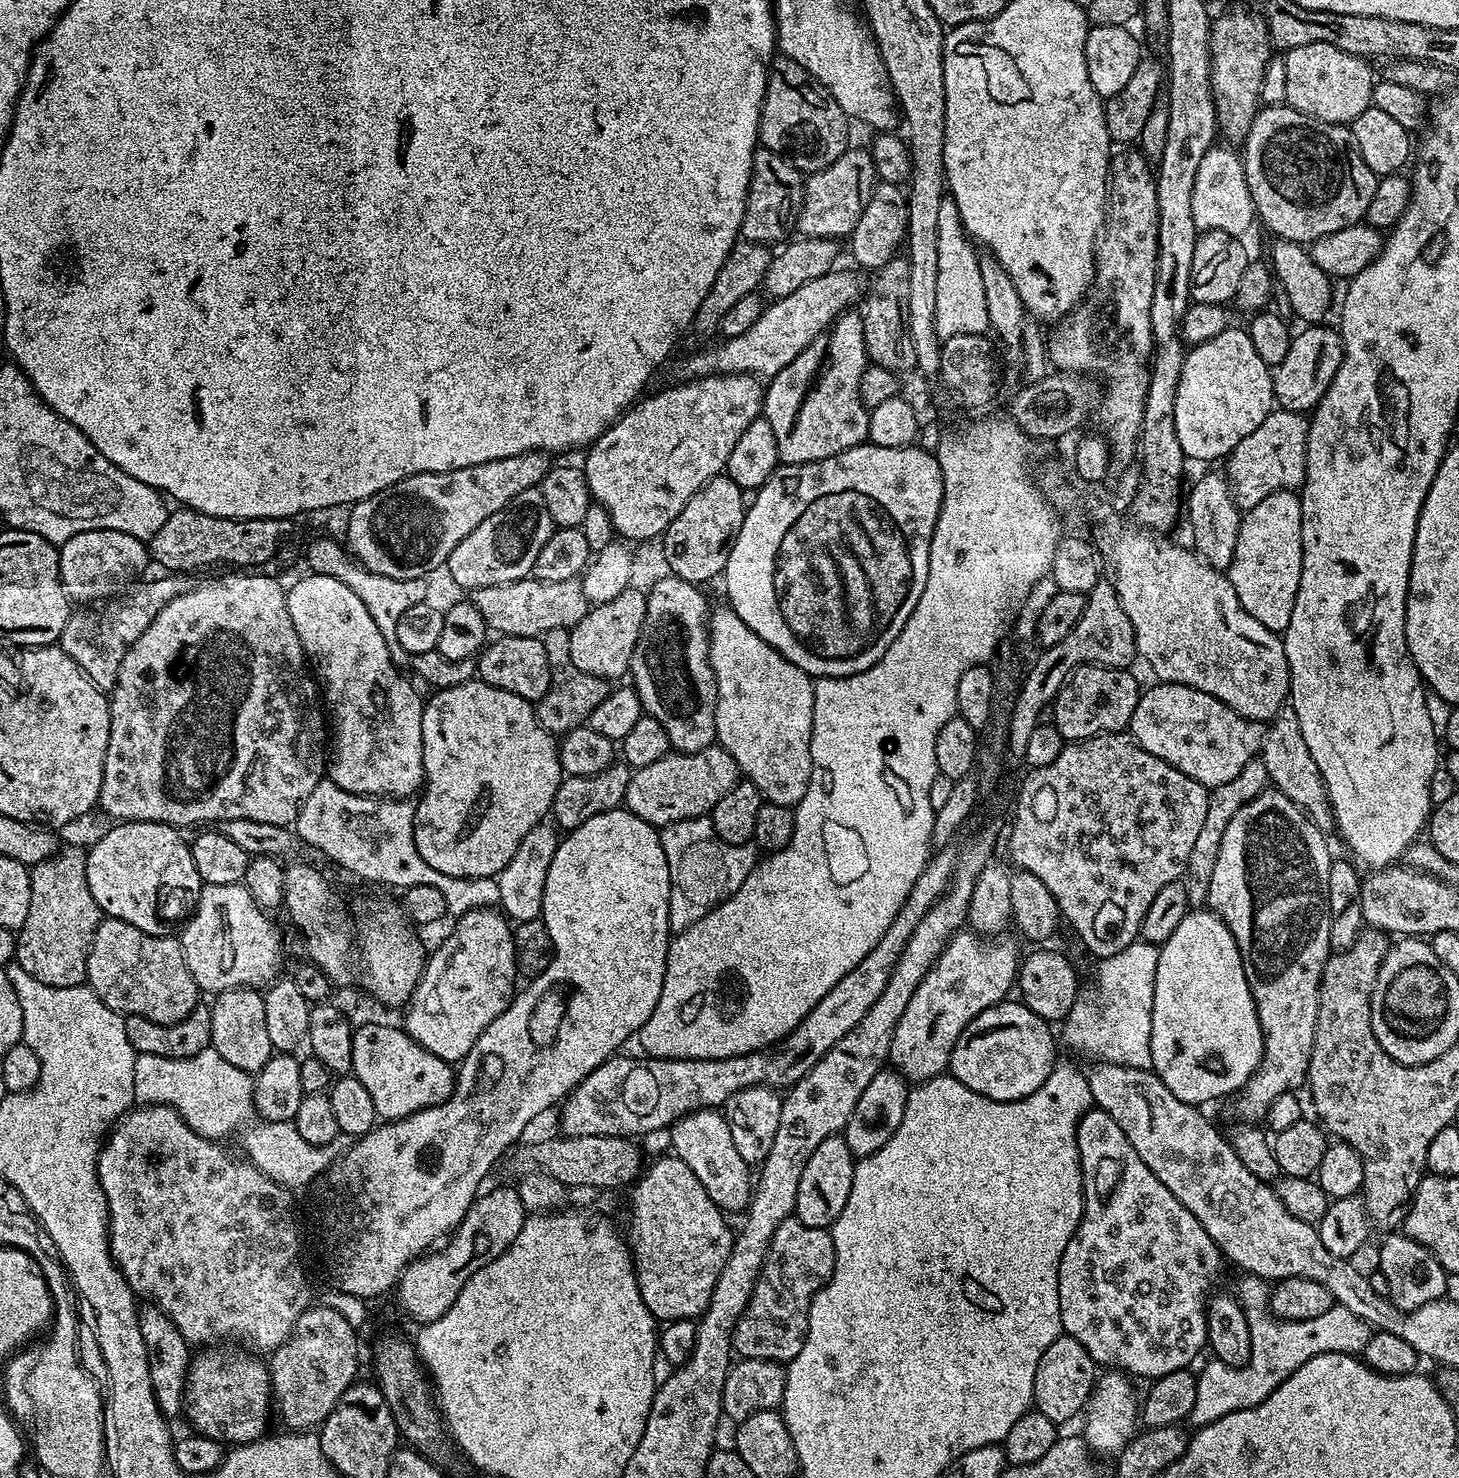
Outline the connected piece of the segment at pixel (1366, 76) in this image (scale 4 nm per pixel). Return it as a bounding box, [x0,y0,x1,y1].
[1283,42,1373,125]

